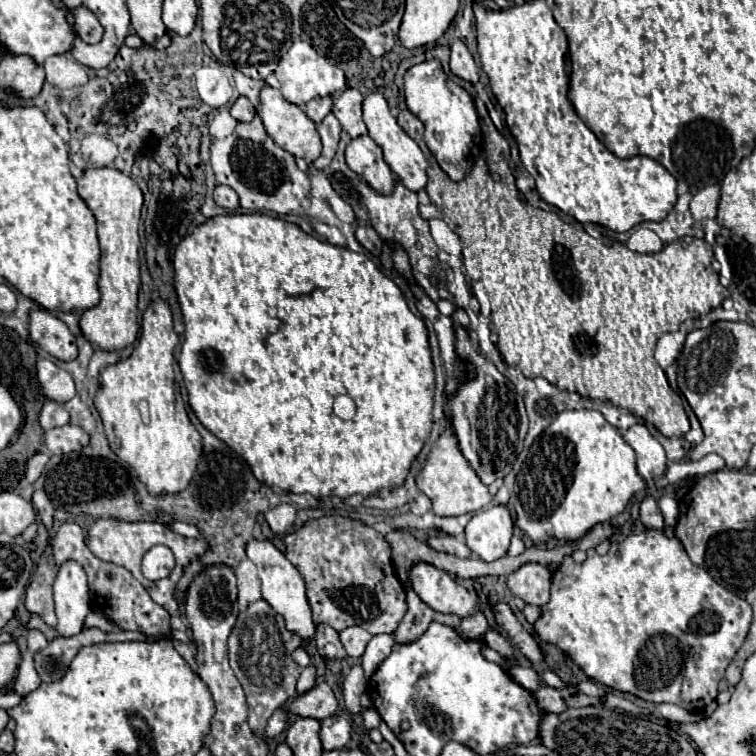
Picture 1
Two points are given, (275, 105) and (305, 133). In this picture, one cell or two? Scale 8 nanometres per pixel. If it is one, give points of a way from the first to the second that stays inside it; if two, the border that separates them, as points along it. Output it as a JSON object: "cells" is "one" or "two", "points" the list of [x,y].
{"cells":"one","points":[[288,125]]}

